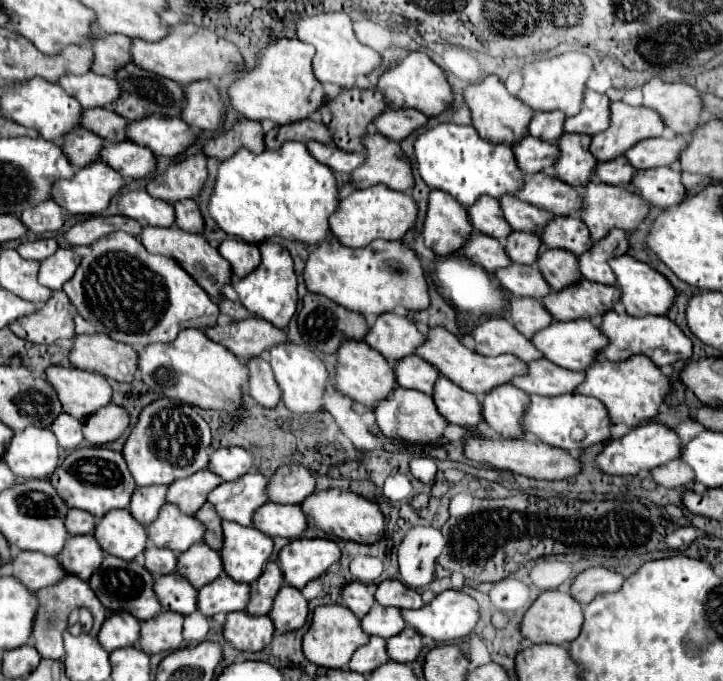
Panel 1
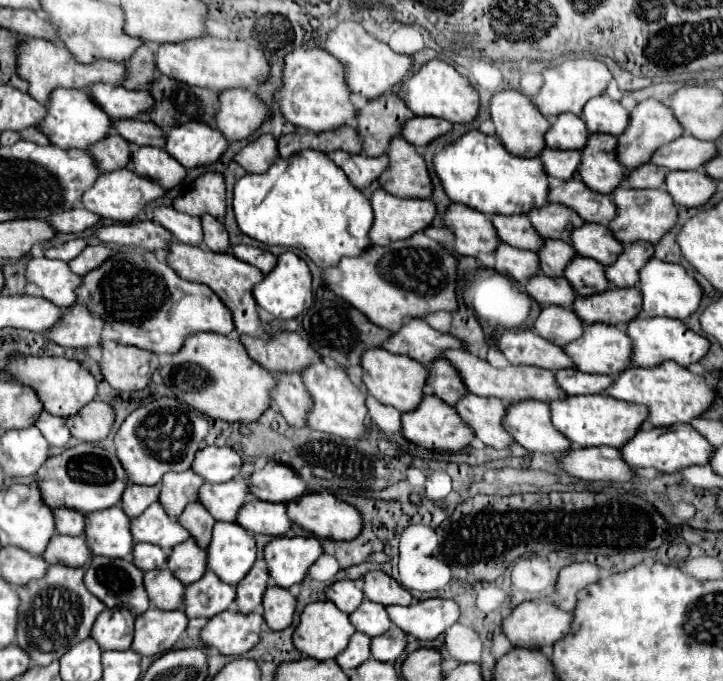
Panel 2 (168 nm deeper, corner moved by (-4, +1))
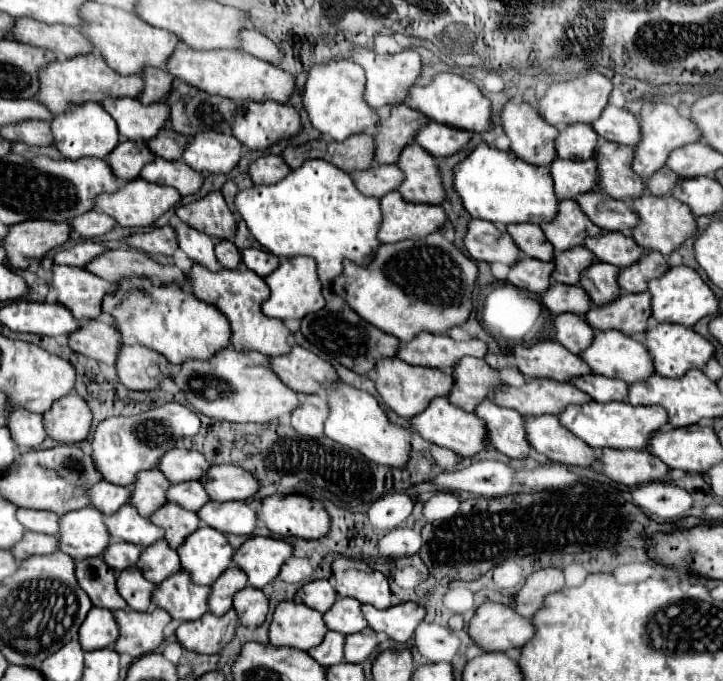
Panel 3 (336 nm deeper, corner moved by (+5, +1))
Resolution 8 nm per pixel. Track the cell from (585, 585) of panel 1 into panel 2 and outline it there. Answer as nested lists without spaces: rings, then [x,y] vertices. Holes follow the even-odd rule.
[[[572,563],[560,571],[556,583],[556,605],[564,611],[574,611],[578,591],[602,579],[602,569],[594,563]]]

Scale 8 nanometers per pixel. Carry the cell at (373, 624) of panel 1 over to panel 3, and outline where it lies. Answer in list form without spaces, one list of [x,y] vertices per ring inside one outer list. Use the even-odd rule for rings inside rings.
[[[339,597],[331,605],[331,611],[323,613],[323,619],[327,623],[327,629],[339,631],[343,635],[351,635],[367,627],[367,621],[361,613],[361,603],[351,597]]]

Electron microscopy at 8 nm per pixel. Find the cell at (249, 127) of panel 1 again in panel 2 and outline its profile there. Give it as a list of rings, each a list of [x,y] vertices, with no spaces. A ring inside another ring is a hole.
[[[270,133],[260,135],[258,139],[250,141],[246,147],[242,147],[234,161],[242,165],[248,173],[262,173],[270,167],[270,163],[278,157],[276,149],[276,139]]]

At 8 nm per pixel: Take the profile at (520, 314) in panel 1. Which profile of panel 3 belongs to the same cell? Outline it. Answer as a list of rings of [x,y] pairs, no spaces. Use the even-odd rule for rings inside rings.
[[[573,313],[557,315],[553,325],[555,325],[555,341],[559,341],[565,349],[569,349],[575,355],[583,353],[591,345],[591,339],[595,335],[591,325],[583,317]]]

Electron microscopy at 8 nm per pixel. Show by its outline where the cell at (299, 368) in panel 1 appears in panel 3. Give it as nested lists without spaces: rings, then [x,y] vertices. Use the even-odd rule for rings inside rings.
[[[351,385],[333,387],[333,397],[327,397],[331,415],[325,421],[325,435],[345,447],[351,447],[365,455],[367,459],[387,465],[393,469],[405,469],[411,455],[411,431],[397,423],[391,423],[383,407],[367,391],[355,389]]]

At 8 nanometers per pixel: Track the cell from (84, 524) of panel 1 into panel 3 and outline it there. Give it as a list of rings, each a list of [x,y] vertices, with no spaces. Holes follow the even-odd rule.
[[[17,509],[17,519],[23,523],[25,529],[45,535],[57,535],[59,531],[59,517],[51,511],[37,511],[37,509]]]

